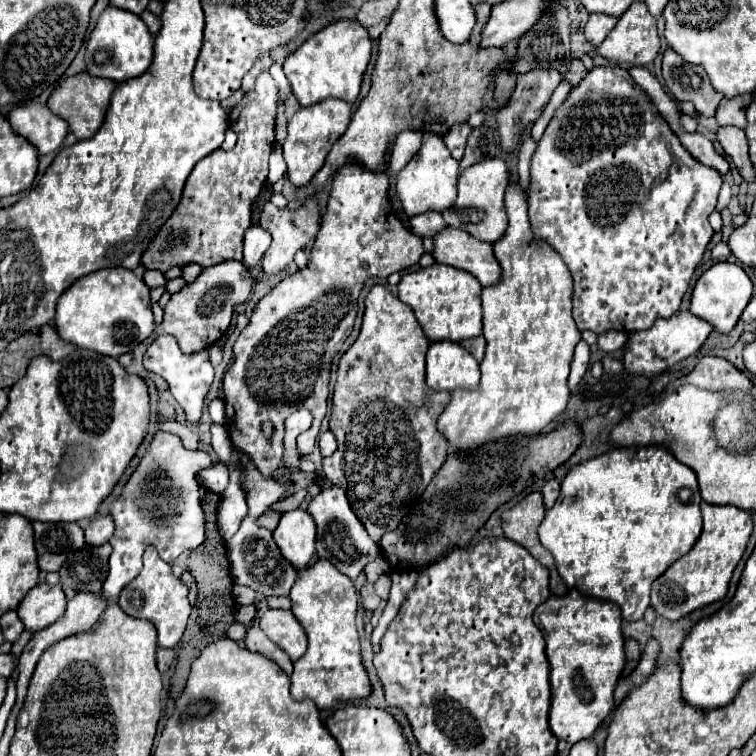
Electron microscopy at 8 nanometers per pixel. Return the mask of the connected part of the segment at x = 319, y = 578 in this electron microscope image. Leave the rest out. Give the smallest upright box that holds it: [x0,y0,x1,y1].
[289,560,373,710]

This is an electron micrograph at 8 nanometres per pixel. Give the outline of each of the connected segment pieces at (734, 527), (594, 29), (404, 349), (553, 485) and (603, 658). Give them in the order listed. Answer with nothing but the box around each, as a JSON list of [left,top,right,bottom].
[[651,502,753,620],[585,14,617,46],[323,284,451,542],[541,480,559,508],[533,590,625,744]]

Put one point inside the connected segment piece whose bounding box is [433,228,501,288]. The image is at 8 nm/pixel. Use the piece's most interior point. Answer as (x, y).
(456, 248)

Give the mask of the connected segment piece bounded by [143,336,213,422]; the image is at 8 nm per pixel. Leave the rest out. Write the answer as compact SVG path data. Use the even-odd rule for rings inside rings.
M159 336L147 348L147 352L143 356L143 366L167 380L171 394L181 404L181 408L187 412L189 420L193 420L193 422L199 420L201 410L203 410L205 394L207 394L207 390L213 382L213 366L207 358L207 350L201 350L201 352L195 352L195 354L187 356L187 354L181 354L173 336Z

